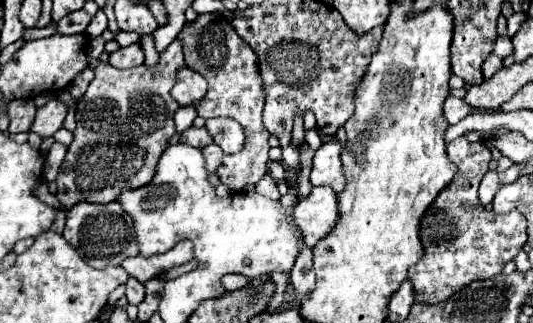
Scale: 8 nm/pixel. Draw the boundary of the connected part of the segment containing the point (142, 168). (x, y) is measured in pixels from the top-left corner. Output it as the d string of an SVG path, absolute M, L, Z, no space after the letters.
M180 41L170 43L154 67L116 69L92 57L88 57L88 63L94 79L78 99L74 141L56 177L56 197L66 209L80 201L110 203L122 191L138 189L152 181L156 163L176 133L174 113L178 103L172 99L170 89L180 67L186 67Z

